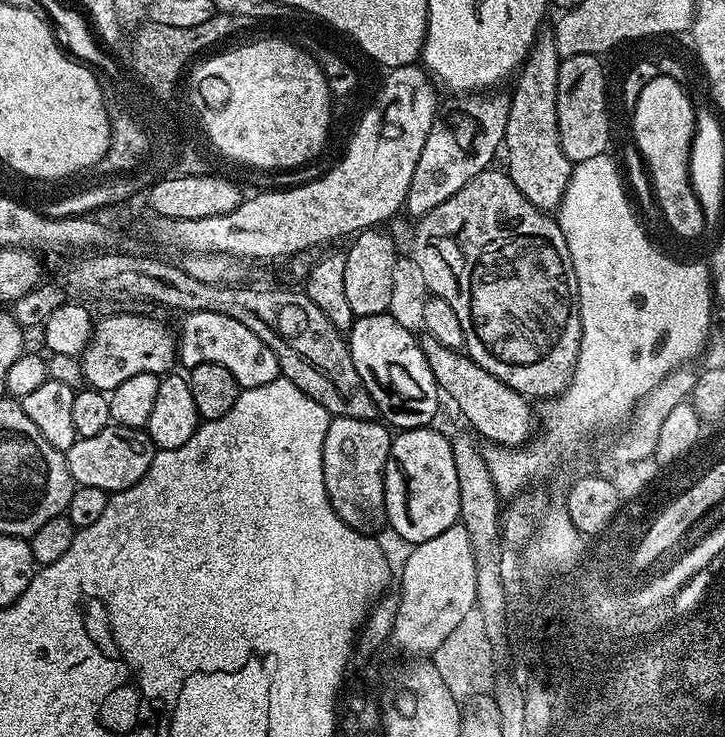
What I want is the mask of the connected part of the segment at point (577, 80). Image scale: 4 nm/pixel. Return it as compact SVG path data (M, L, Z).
M578 54L566 56L560 61L558 70L558 134L562 150L573 165L581 164L586 158L605 155L608 149L608 84L604 81L604 68L600 56Z

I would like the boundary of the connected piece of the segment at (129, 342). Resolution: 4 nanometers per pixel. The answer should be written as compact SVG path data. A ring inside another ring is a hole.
M116 312L95 321L88 345L79 357L85 385L105 394L112 392L134 374L168 374L178 360L178 336L160 320L136 312Z

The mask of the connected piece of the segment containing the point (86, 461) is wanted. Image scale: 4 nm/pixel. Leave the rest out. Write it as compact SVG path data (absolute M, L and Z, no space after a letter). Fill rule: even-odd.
M112 424L106 430L98 430L94 438L77 438L66 455L68 469L77 485L98 486L98 490L111 494L126 490L141 480L157 451L145 429Z

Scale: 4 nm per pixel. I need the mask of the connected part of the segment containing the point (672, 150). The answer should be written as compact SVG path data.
M661 75L647 83L632 104L632 136L636 139L636 148L640 151L645 166L648 167L648 176L652 179L652 192L656 195L656 204L660 207L660 212L664 215L669 230L684 240L692 240L695 236L705 234L706 227L702 206L699 205L698 198L695 197L695 191L691 186L690 170L688 169L692 136L695 134L696 128L694 100L693 97L690 98L684 93L684 89L686 88L683 83Z

